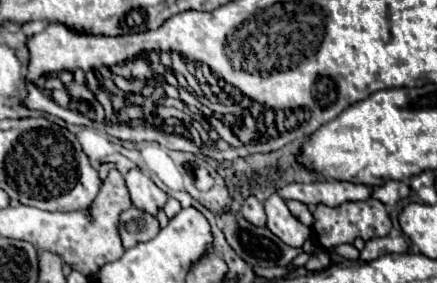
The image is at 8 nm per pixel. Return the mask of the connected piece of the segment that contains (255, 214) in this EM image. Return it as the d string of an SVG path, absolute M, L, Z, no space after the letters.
M246 198L242 204L242 214L248 222L252 222L254 226L266 226L266 214L264 214L264 206L262 202L258 202L256 198Z

